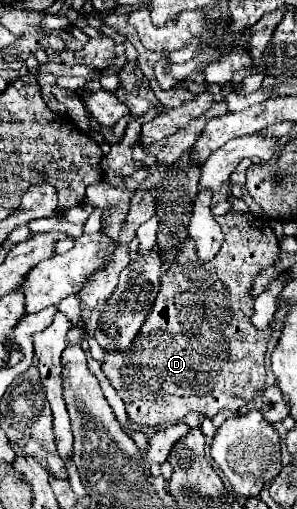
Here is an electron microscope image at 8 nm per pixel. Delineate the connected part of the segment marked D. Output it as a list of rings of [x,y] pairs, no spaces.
[[[228,212],[215,218],[224,232],[224,244],[220,252],[210,262],[202,262],[196,255],[194,241],[188,236],[180,244],[178,264],[172,264],[172,268],[160,276],[160,292],[154,308],[142,324],[132,348],[126,352],[104,354],[102,370],[110,384],[118,390],[118,396],[126,402],[130,420],[140,426],[154,428],[162,424],[176,424],[190,412],[200,412],[212,420],[220,410],[238,412],[264,388],[264,356],[276,324],[270,322],[266,330],[258,330],[250,322],[256,300],[256,294],[252,294],[252,282],[266,268],[276,264],[280,256],[278,240],[272,228],[264,226],[250,212]]]

